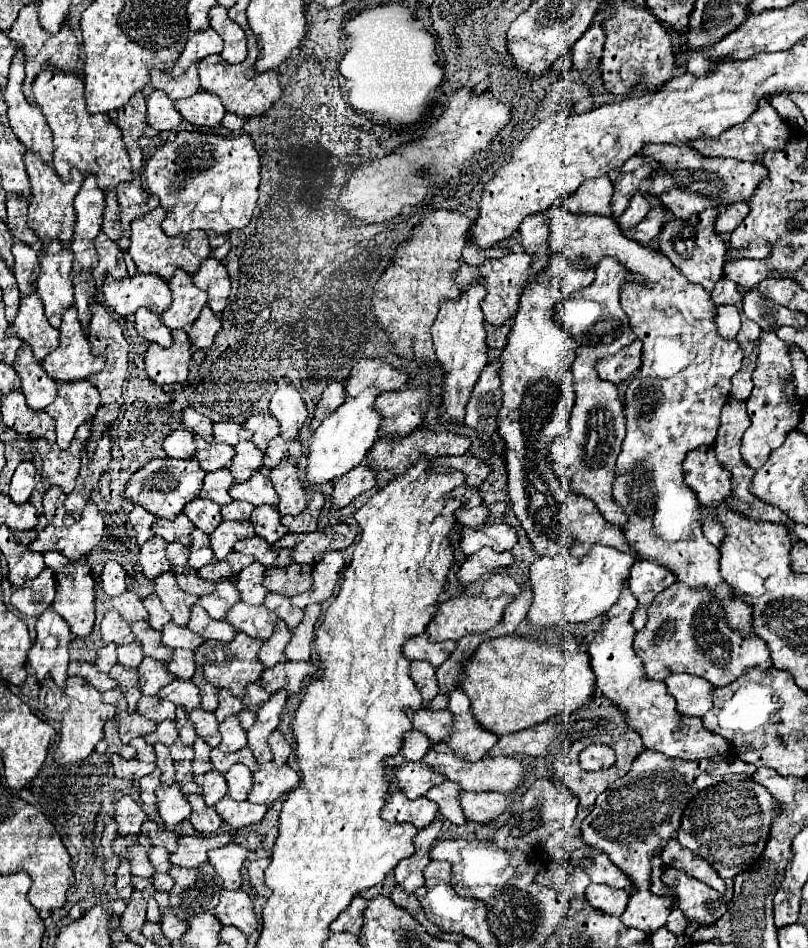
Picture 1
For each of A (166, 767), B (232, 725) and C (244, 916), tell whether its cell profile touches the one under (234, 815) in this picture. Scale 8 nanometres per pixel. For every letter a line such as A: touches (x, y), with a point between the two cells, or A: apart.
A: apart
B: apart
C: apart

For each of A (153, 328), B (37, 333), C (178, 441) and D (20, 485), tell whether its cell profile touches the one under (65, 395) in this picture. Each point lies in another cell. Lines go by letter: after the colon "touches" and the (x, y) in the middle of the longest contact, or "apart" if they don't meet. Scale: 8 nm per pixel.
A: apart
B: apart
C: apart
D: apart

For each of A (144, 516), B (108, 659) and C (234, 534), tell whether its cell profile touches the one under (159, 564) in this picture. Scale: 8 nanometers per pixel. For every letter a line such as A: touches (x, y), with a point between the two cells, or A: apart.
A: touches (147, 541)
B: apart
C: apart

